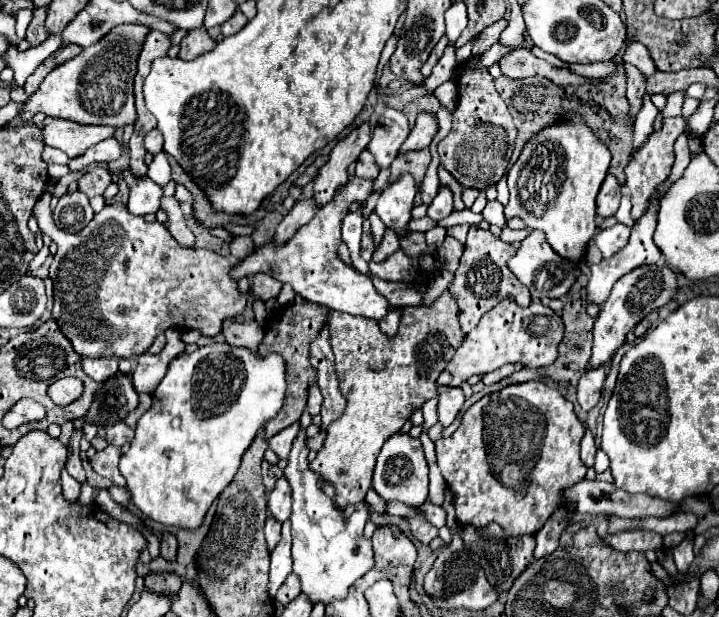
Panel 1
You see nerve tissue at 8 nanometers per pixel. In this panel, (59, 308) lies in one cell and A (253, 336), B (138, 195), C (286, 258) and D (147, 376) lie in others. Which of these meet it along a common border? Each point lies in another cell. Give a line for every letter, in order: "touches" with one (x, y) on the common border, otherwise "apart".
A: touches (226, 321)
B: touches (132, 213)
C: touches (269, 275)
D: touches (173, 328)

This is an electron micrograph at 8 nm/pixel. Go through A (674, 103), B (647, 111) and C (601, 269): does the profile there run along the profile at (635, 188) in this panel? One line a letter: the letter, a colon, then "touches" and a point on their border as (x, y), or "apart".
A: touches (672, 116)
B: touches (642, 145)
C: touches (647, 208)

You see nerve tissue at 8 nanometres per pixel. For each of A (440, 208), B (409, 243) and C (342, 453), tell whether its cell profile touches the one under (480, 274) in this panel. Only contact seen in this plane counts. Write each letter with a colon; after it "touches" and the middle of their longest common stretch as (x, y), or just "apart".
A: apart
B: apart
C: touches (456, 313)

